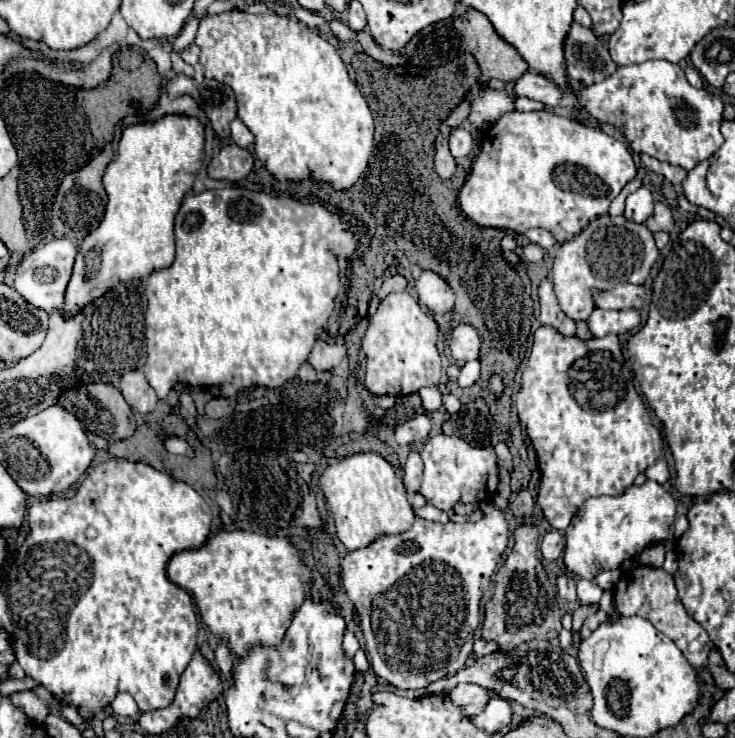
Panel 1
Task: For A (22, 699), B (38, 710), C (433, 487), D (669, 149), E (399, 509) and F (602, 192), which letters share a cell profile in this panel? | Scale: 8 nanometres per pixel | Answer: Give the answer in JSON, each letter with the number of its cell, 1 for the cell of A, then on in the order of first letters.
{"A":1,"B":1,"C":2,"D":3,"E":4,"F":5}

